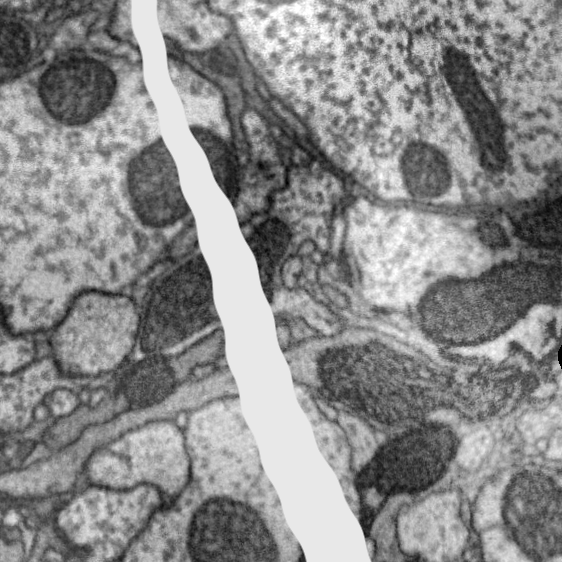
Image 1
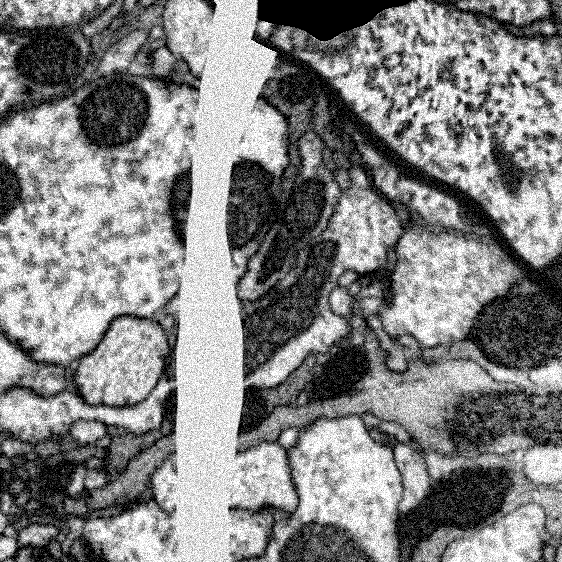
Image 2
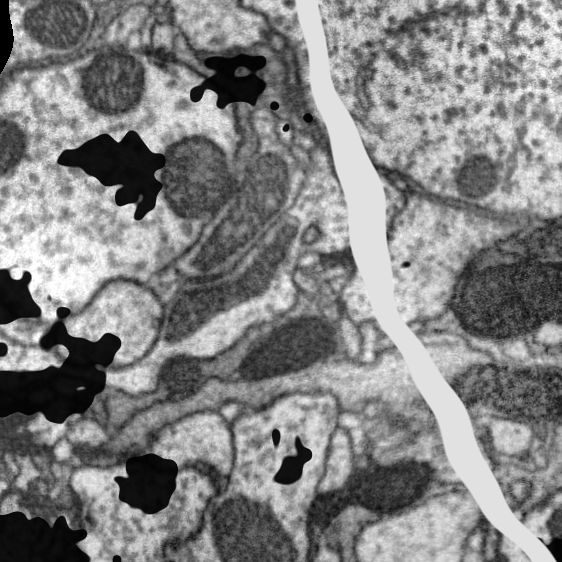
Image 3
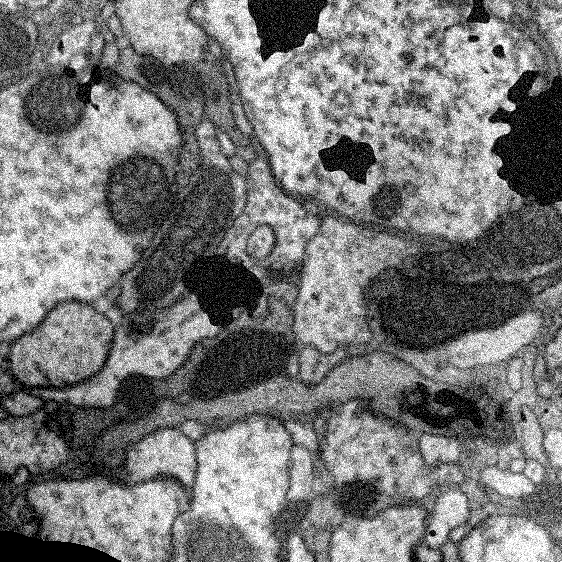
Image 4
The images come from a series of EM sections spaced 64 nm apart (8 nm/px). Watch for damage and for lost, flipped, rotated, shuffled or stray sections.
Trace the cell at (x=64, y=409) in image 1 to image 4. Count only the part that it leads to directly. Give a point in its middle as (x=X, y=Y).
(x=20, y=404)

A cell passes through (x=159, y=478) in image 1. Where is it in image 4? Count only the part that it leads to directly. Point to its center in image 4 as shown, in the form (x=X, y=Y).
(x=166, y=453)

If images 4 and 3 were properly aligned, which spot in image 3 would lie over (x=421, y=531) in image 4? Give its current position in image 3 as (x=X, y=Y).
(x=465, y=524)

